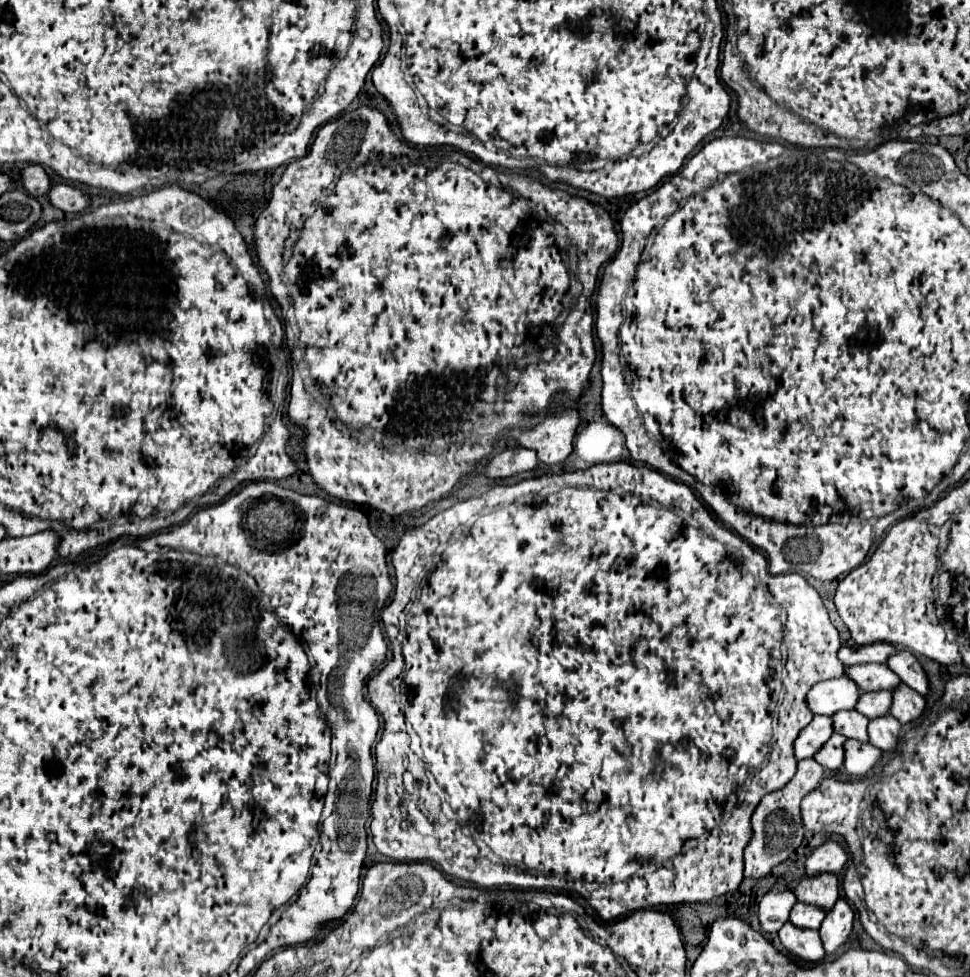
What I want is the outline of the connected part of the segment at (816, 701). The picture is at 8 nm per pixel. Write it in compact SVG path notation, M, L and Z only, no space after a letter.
M850 677L820 681L808 693L808 707L816 715L834 715L842 709L854 709L860 695L860 687Z

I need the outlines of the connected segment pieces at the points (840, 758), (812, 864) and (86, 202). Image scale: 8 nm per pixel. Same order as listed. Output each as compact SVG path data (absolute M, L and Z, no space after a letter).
M834 733L834 735L822 745L822 749L814 755L814 759L816 759L824 769L830 769L830 771L838 769L838 767L844 763L844 743L846 743L844 735Z
M826 841L818 849L812 851L812 855L806 861L806 875L818 875L822 871L830 873L840 873L846 863L848 863L848 851L836 843L836 841Z
M58 183L52 187L52 191L48 193L48 199L54 207L68 211L68 213L80 213L86 211L90 207L90 195L84 193L82 189L76 189L72 185L66 183Z

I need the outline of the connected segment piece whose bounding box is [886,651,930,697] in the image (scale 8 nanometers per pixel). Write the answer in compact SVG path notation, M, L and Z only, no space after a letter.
M898 651L896 655L892 655L892 659L888 659L886 665L892 671L896 671L896 675L900 675L902 683L906 683L914 691L918 691L922 697L930 695L928 675L926 675L924 667L920 665L920 661L910 651Z

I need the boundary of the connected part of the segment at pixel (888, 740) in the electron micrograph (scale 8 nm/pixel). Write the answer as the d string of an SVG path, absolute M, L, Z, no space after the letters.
M892 715L872 719L868 725L868 737L870 737L870 743L874 747L882 749L884 753L892 753L898 745L898 739L900 739L898 719L894 719Z

